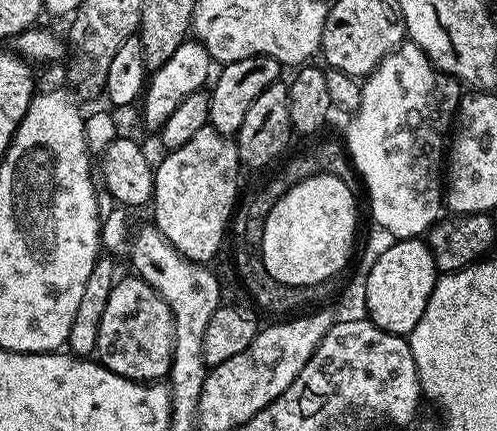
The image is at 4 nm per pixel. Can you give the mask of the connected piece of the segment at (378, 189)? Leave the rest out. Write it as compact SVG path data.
M403 43L395 51L391 51L375 67L375 71L361 81L361 98L356 113L348 118L349 130L343 136L343 144L348 152L350 162L363 182L363 189L369 192L369 209L373 212L373 221L381 229L386 229L393 239L417 239L428 234L429 228L443 217L443 174L447 169L447 146L451 141L451 130L454 128L453 116L458 116L463 96L462 82L455 77L447 76L443 70L436 69L431 59L419 46Z

